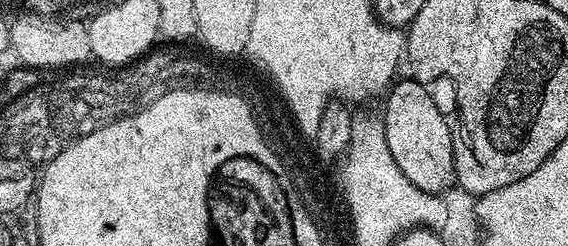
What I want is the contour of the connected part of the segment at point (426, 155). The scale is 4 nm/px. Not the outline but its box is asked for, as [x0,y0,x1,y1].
[385,76,455,195]

